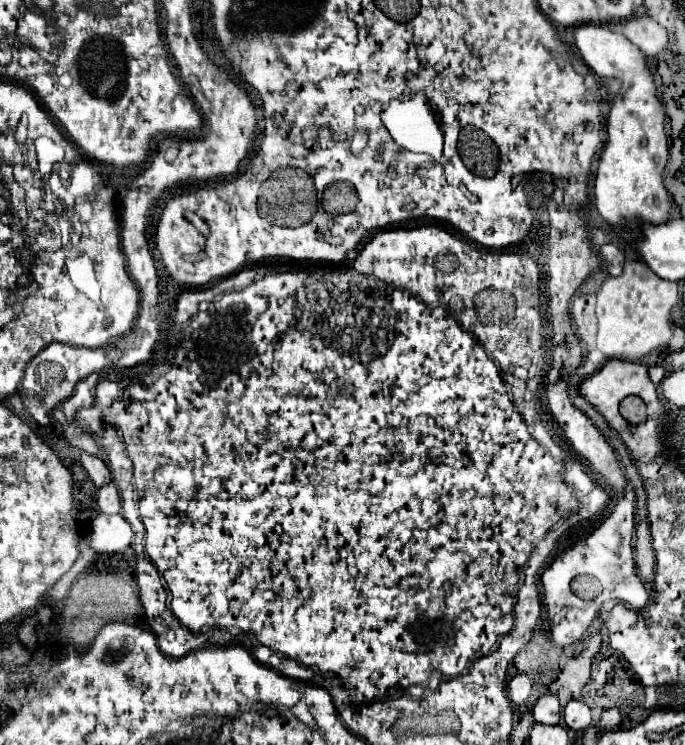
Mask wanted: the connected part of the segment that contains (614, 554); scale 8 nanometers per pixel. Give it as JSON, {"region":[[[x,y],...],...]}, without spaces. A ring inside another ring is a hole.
{"region":[[[615,505],[615,509],[605,517],[605,521],[601,521],[601,525],[581,543],[577,543],[573,549],[565,551],[563,555],[559,555],[543,573],[541,583],[543,583],[543,599],[547,605],[547,613],[551,619],[551,633],[553,633],[553,641],[561,643],[561,647],[565,647],[565,643],[573,643],[573,639],[581,639],[581,627],[585,627],[585,623],[589,623],[589,615],[597,615],[601,605],[605,601],[617,601],[617,603],[625,603],[633,609],[641,609],[647,605],[649,601],[649,593],[641,581],[641,577],[637,575],[637,567],[635,567],[635,559],[633,559],[633,529],[635,529],[635,519],[633,519],[633,511],[635,509],[625,509],[621,505]],[[581,573],[589,573],[589,575],[597,575],[597,579],[601,579],[601,599],[597,599],[597,603],[581,603],[581,599],[573,599],[573,595],[569,595],[569,583],[575,575]]]}

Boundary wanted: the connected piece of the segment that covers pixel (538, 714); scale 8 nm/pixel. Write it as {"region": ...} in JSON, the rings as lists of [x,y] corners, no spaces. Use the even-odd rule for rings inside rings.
{"region":[[[551,693],[539,697],[537,703],[535,703],[535,707],[533,707],[533,717],[535,717],[535,723],[559,725],[559,721],[561,721],[559,699],[555,695],[551,695]]]}

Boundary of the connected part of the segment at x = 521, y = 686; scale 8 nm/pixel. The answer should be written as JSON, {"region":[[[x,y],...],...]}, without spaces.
{"region":[[[515,675],[509,685],[507,685],[507,691],[509,691],[509,699],[515,703],[515,705],[523,705],[531,693],[531,681],[527,675]]]}

